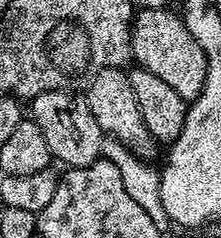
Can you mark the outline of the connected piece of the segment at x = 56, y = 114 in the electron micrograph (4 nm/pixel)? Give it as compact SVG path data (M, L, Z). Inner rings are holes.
M60 90L36 96L30 101L29 116L41 126L41 134L45 134L45 142L49 142L49 150L58 163L60 160L67 168L84 168L100 159L105 133L97 126L97 118L87 105L86 95L74 96L73 93Z

